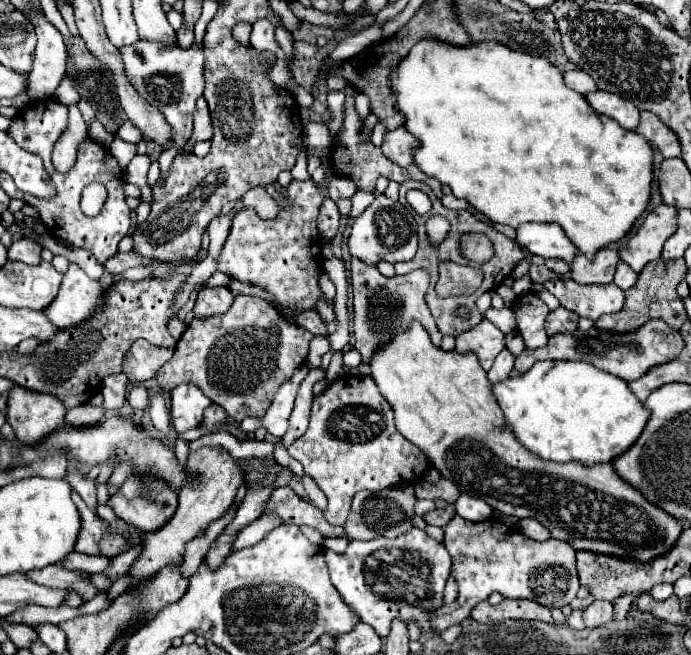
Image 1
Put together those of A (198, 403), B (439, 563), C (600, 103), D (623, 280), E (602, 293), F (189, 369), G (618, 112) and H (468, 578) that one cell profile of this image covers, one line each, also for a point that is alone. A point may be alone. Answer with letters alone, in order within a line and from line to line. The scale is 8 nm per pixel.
A
B
C G
D
E
F
H

